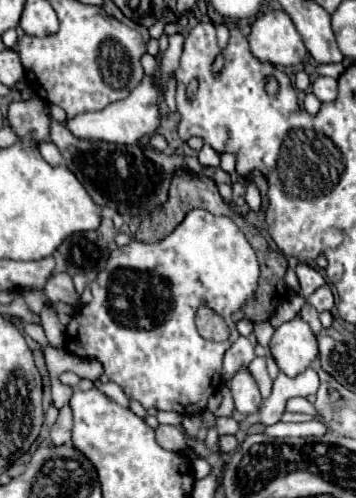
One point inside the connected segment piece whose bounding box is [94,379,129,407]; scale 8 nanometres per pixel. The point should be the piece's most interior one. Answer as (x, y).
(111, 389)

